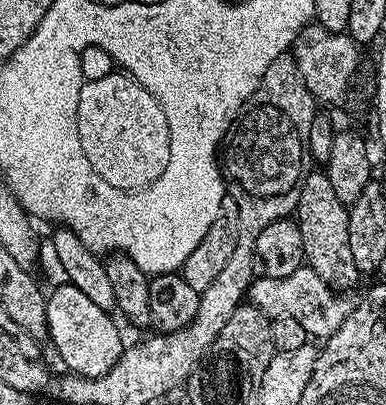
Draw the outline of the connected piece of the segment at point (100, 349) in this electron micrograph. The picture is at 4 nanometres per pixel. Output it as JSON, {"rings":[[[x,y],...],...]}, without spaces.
{"rings":[[[62,282],[46,297],[48,318],[48,339],[52,340],[58,356],[70,373],[85,378],[98,378],[105,375],[121,358],[125,347],[124,340],[113,322],[113,317],[90,299],[79,288]]]}

